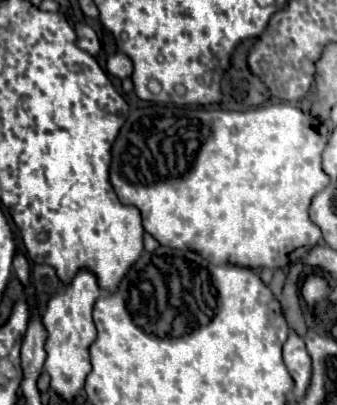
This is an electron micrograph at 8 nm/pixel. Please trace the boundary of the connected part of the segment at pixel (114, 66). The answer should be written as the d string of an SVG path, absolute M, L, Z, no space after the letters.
M118 52L118 54L112 54L112 56L108 58L106 68L108 68L108 72L110 72L112 76L116 76L116 78L120 78L120 80L128 78L128 76L134 72L132 60L130 60L128 56L120 54L120 52Z

